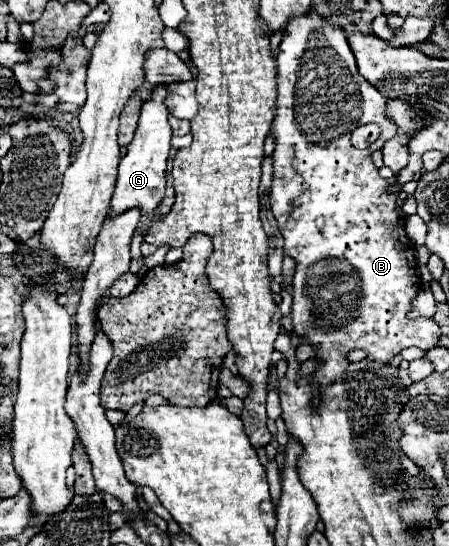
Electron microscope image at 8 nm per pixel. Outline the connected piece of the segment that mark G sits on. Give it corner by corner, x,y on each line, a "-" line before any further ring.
160,83
152,87
148,99
142,103
134,141
128,145
128,151
118,165
118,181
116,181
116,191
112,195
112,205
110,205
114,215
132,207
140,207
142,213
148,213
164,197
166,159
170,153
170,137
172,137
172,129
168,125
166,97
168,97
168,83

